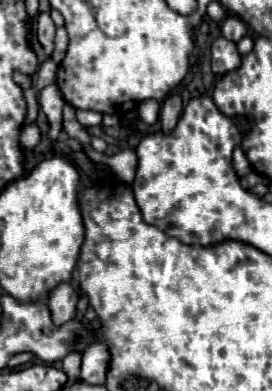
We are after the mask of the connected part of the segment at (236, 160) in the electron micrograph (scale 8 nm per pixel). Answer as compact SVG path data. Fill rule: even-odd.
M235 148L235 150L233 150L233 168L235 168L235 172L237 172L241 178L251 172L249 160L243 156L243 150L241 150L241 148Z

